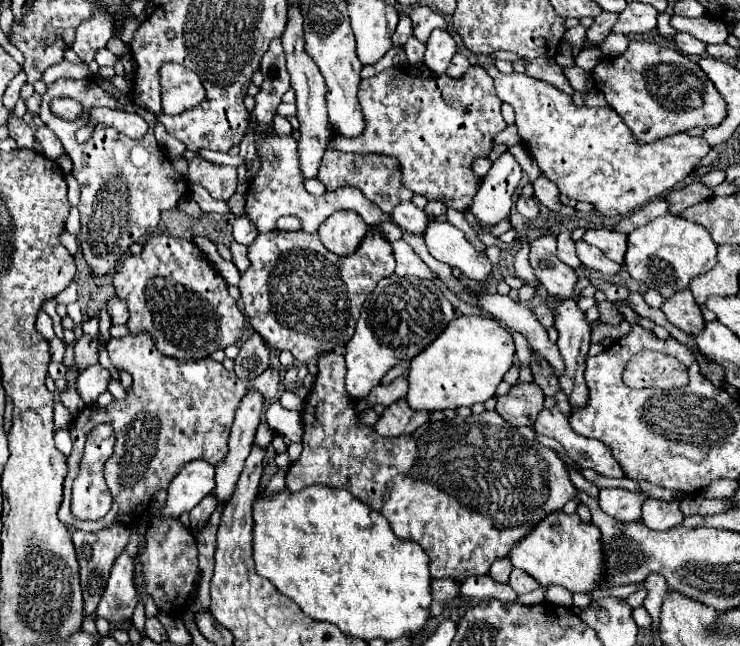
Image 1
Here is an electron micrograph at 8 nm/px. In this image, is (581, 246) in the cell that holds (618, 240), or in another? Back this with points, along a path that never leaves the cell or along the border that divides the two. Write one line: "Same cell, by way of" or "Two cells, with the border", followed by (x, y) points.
Two cells, with the border (583, 239), (588, 244), (599, 248), (601, 253), (605, 254), (605, 257), (621, 264)

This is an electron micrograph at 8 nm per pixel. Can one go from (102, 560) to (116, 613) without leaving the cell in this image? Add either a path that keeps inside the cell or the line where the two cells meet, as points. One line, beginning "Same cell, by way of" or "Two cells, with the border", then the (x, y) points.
Two cells, with the border (94, 615), (102, 599), (112, 566), (116, 558), (128, 545), (132, 530)

